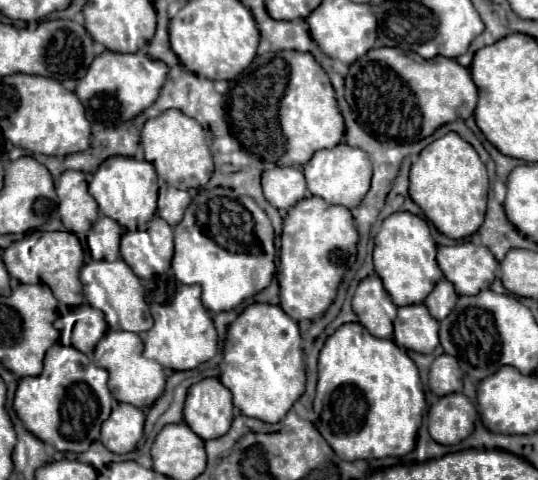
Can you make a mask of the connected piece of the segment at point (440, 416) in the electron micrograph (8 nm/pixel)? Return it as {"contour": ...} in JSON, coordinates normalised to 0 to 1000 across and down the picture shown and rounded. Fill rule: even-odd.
{"contour":[[[833,821],[818,829],[796,858],[799,908],[825,929],[859,921],[885,879],[885,846],[862,821]]]}

